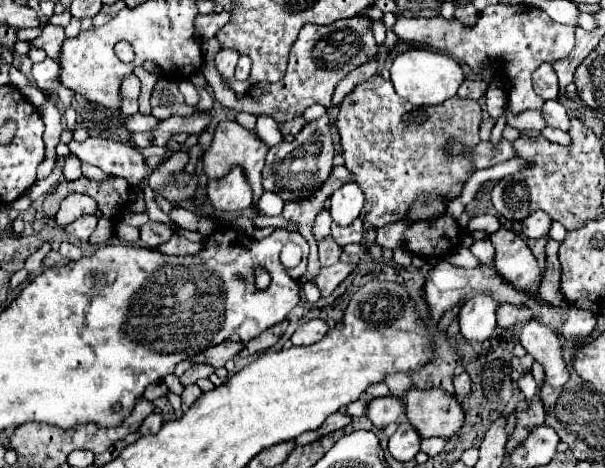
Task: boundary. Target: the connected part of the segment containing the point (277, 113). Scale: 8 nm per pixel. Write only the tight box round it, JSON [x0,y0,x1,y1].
[238,16,378,124]

